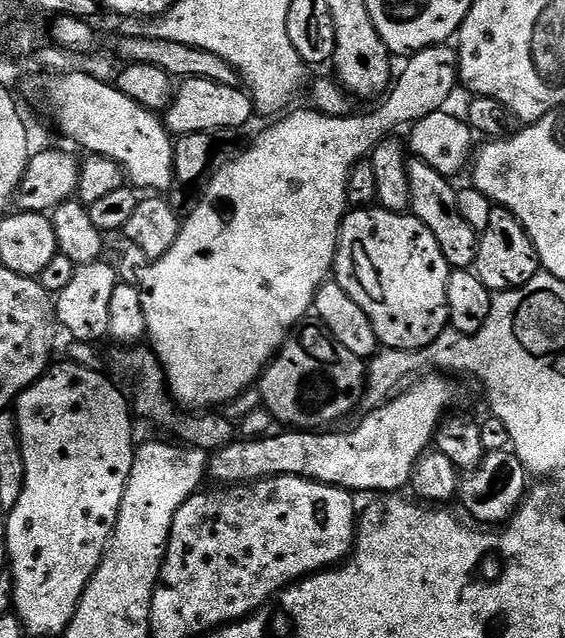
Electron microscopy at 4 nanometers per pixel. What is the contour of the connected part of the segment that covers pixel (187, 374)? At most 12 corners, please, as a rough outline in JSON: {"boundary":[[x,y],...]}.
{"boundary":[[458,52],[371,114],[279,117],[142,274],[170,397],[257,383],[331,277],[354,165],[443,109]]}

